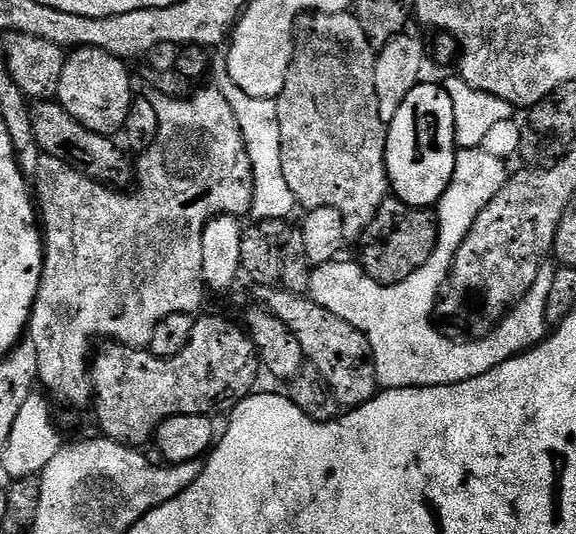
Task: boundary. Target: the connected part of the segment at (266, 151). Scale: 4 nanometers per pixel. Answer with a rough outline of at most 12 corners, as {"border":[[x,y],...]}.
{"border":[[232,81],[220,92],[236,116],[253,174],[251,217],[295,207],[284,180],[278,103]]}

